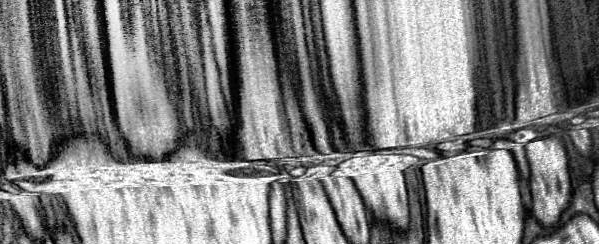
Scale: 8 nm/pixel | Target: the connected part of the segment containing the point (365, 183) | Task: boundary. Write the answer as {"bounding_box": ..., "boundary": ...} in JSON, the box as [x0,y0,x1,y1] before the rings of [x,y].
{"bounding_box":[326,148,439,228],"boundary":[[[403,148],[403,150],[363,150],[359,152],[338,152],[333,151],[327,155],[329,161],[326,165],[331,165],[331,162],[338,161],[337,168],[333,170],[333,176],[345,176],[345,178],[351,178],[367,206],[367,210],[371,210],[371,214],[375,218],[381,218],[389,224],[399,224],[399,228],[407,228],[407,216],[409,216],[409,204],[407,204],[407,188],[405,188],[405,170],[409,166],[415,166],[419,162],[419,158],[425,158],[425,160],[433,160],[435,156],[439,156],[435,150],[429,150],[429,148]]]}

